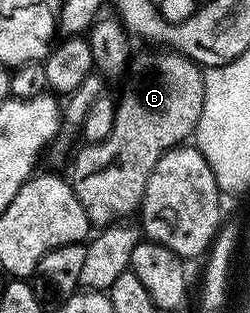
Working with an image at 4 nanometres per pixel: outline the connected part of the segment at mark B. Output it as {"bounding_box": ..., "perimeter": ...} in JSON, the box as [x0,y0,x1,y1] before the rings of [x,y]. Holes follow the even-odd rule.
{"bounding_box":[70,48,204,227],"perimeter":[[[144,48],[129,61],[128,83],[118,94],[114,128],[106,140],[81,145],[72,162],[70,181],[78,204],[93,227],[131,219],[139,211],[146,180],[167,150],[187,143],[202,116],[204,70],[177,50]],[[140,54],[140,55],[139,55]]]}

